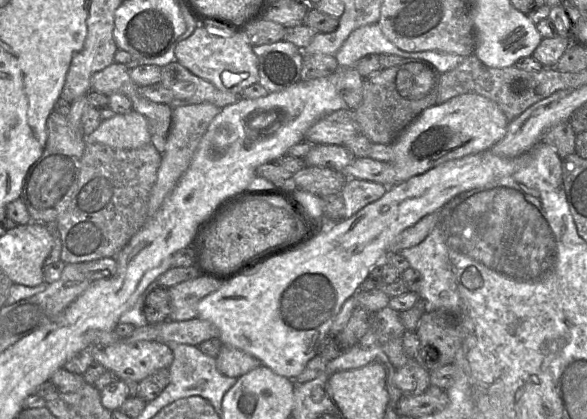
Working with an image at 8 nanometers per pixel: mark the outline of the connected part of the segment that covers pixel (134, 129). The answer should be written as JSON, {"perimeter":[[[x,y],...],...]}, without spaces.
{"perimeter":[[[132,110],[102,120],[99,127],[85,136],[85,143],[100,143],[117,149],[136,149],[151,143],[149,123],[145,116]]]}

